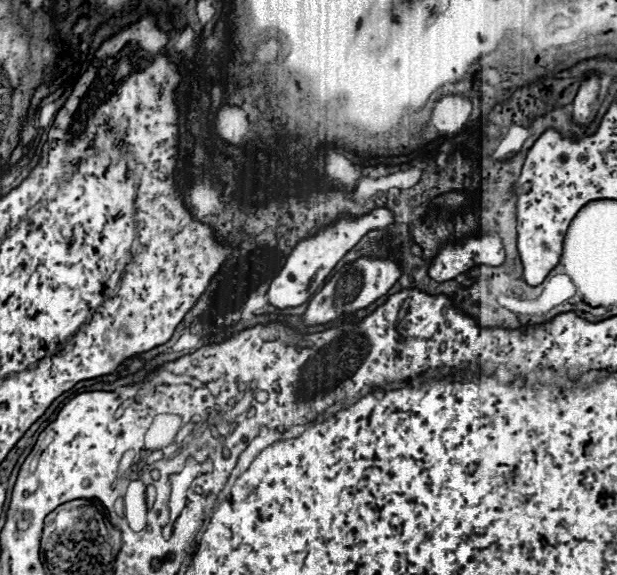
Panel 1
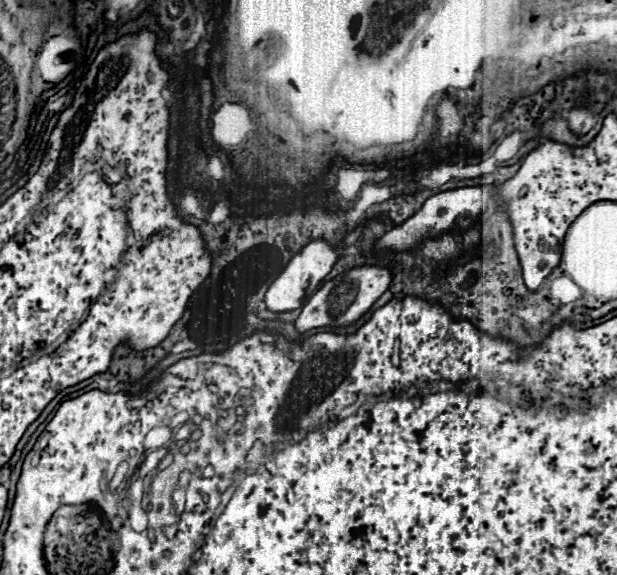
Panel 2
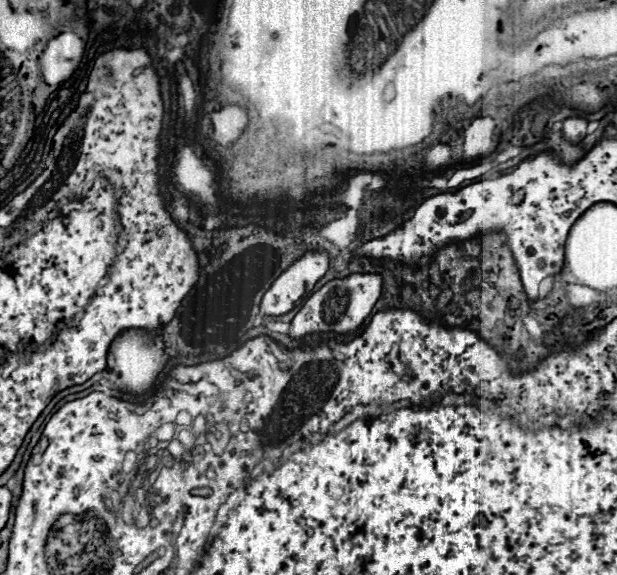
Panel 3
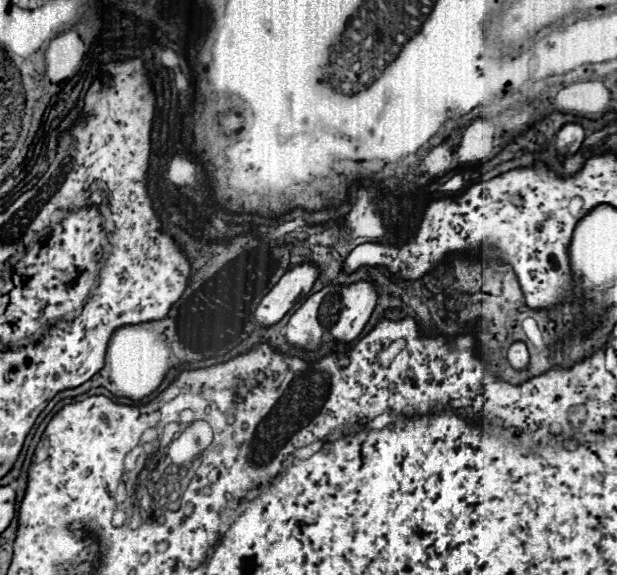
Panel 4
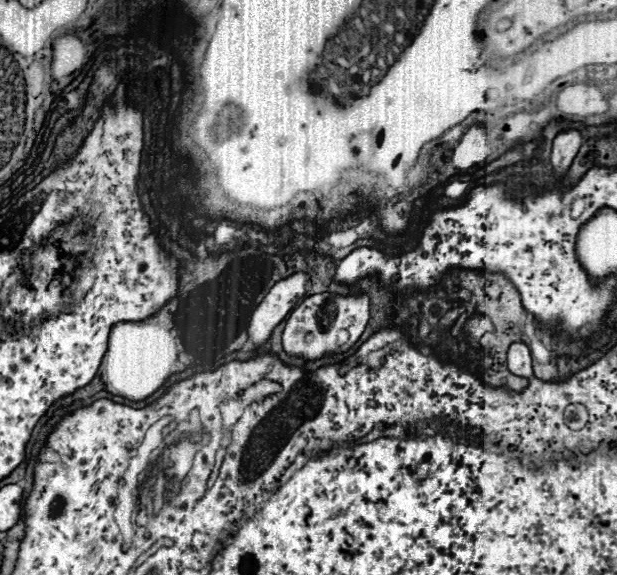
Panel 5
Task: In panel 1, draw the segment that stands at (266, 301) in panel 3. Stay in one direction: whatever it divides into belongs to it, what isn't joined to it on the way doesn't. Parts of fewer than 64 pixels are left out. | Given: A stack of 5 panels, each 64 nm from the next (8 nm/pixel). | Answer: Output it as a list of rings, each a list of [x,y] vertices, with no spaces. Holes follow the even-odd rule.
[[[376,208],[372,210],[370,214],[366,216],[360,216],[360,218],[348,218],[348,216],[342,216],[336,224],[320,230],[318,234],[310,236],[310,238],[304,238],[294,250],[292,254],[288,256],[284,268],[280,270],[280,274],[272,280],[270,284],[270,290],[268,290],[268,302],[274,306],[274,308],[296,308],[300,304],[304,304],[310,296],[314,296],[314,292],[318,292],[318,288],[322,286],[322,282],[328,278],[328,274],[332,272],[332,268],[342,260],[342,256],[354,248],[360,238],[370,232],[370,230],[376,230],[376,228],[386,228],[394,222],[394,216],[390,210],[386,208]]]

